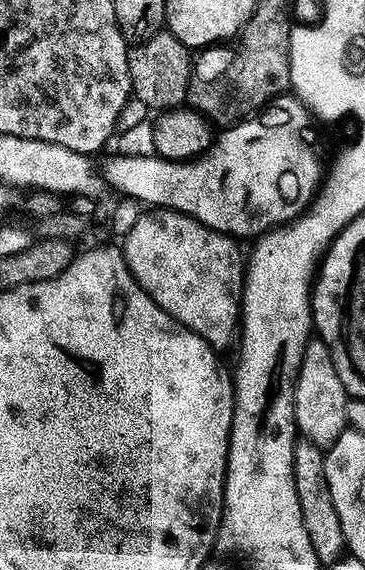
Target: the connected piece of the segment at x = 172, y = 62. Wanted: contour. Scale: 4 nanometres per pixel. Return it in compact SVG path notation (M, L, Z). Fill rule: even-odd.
M162 29L148 39L136 42L128 50L129 77L134 98L140 99L156 113L170 111L171 108L182 108L187 103L187 90L191 88L193 63L192 52L172 31Z

